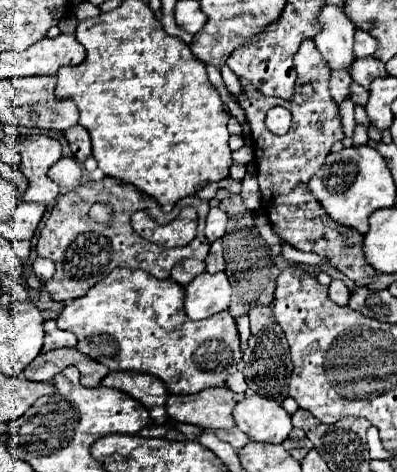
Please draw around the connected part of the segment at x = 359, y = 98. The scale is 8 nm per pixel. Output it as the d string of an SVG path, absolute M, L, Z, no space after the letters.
M351 83L351 87L349 87L349 97L353 99L353 103L365 105L367 99L369 99L369 93L367 93L365 87L361 87L361 85L357 85L357 83Z

